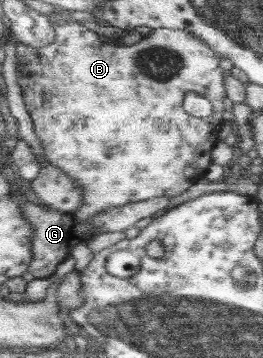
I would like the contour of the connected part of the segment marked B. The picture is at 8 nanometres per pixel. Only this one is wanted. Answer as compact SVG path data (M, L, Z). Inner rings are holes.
M59 22L53 24L55 28L55 40L40 48L30 48L22 44L16 44L16 75L17 82L21 87L26 109L32 119L34 132L40 138L45 158L52 165L68 173L72 179L76 179L82 187L82 206L76 210L75 218L77 222L88 222L94 214L104 212L108 208L120 208L126 204L144 201L149 198L159 196L178 196L186 192L192 184L203 178L208 167L199 168L195 164L202 154L211 154L212 149L218 140L221 139L227 125L222 119L225 113L223 100L227 97L224 87L224 72L220 67L221 56L216 54L212 48L208 47L200 38L186 30L176 30L168 28L154 29L153 32L140 42L125 45L116 40L100 38L96 32L92 32L79 22ZM188 92L200 94L210 100L213 113L205 119L194 118L184 111L183 99Z

